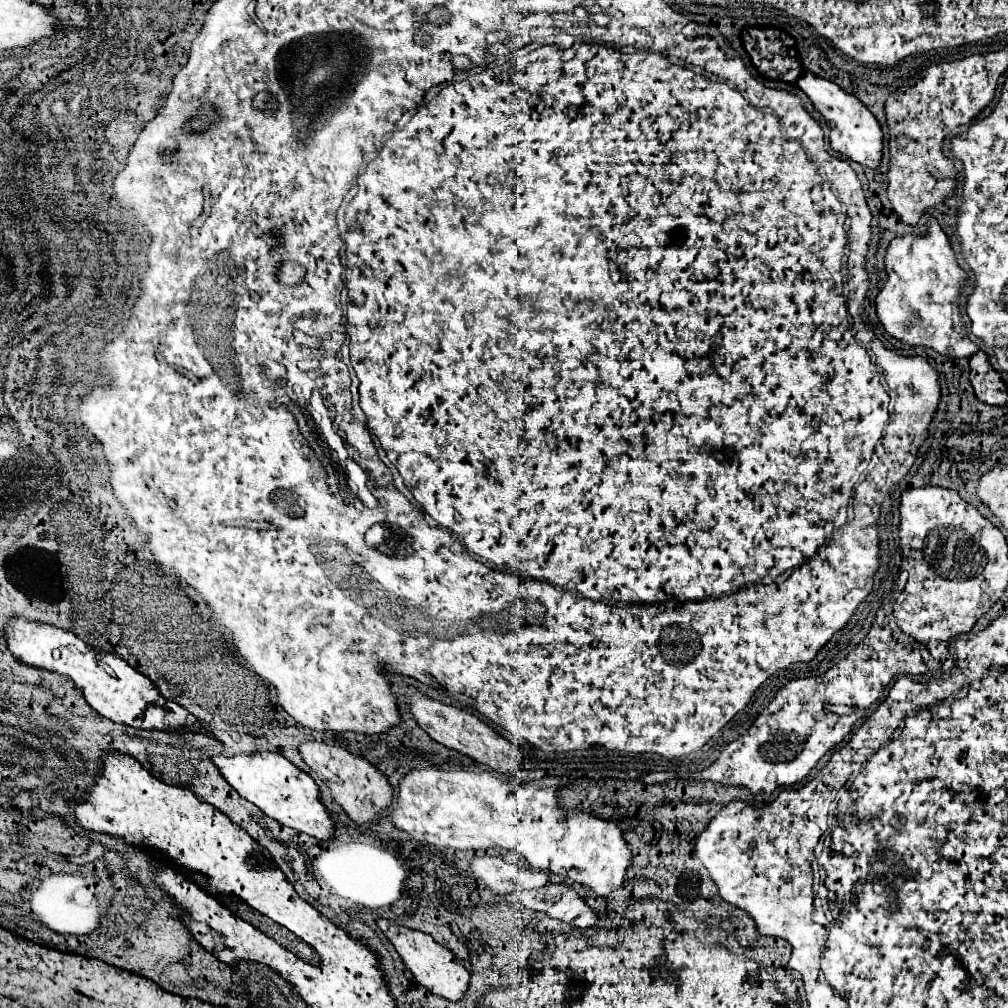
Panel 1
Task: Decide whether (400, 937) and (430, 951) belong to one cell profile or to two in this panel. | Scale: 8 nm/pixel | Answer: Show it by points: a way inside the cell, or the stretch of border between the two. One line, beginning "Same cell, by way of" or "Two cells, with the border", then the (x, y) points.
Same cell, by way of (418, 958)

